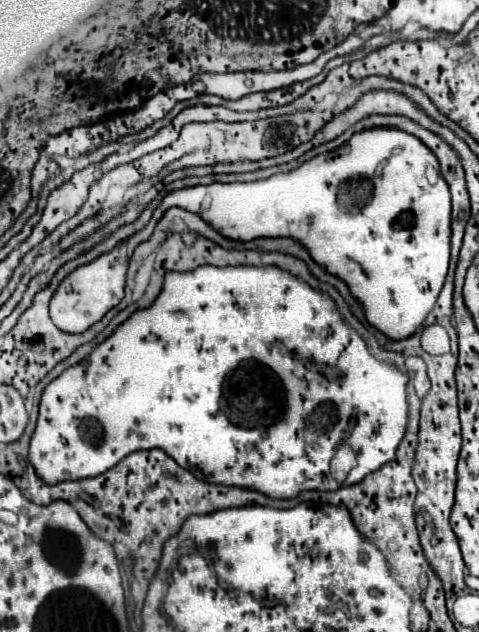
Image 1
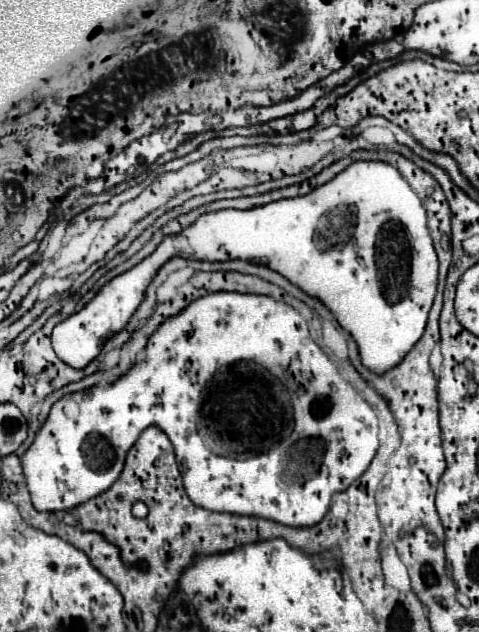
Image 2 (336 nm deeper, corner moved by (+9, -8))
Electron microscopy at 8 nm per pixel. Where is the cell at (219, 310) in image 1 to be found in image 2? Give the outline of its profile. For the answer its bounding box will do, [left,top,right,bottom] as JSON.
[21,291,379,527]

